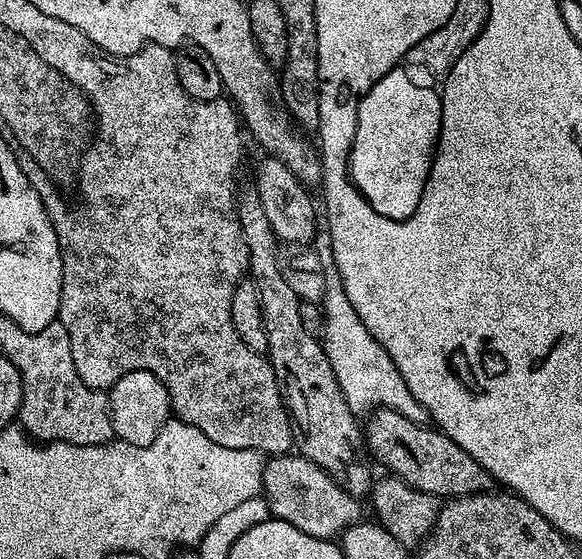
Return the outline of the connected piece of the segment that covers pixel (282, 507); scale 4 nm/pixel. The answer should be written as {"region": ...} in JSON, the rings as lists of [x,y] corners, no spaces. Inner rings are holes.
{"region":[[[274,455],[262,466],[262,491],[271,518],[292,523],[304,535],[337,538],[350,525],[363,520],[359,498],[348,495],[324,470],[301,455]]]}

